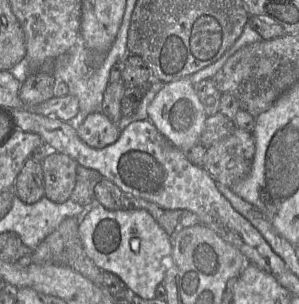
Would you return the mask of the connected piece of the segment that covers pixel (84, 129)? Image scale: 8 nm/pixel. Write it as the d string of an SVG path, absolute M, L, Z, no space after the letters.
M102 112L89 114L77 125L76 132L82 141L95 149L115 143L121 135L119 127Z

